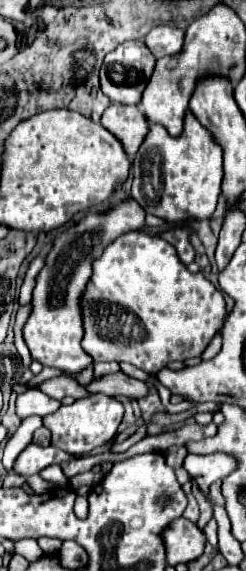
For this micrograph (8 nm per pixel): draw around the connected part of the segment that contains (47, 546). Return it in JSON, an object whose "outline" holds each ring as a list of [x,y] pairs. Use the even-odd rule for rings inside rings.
{"outline":[[[47,536],[39,538],[37,542],[39,542],[39,546],[41,546],[43,552],[59,552],[59,548],[63,544],[63,540],[59,540],[59,538],[47,538]]]}

